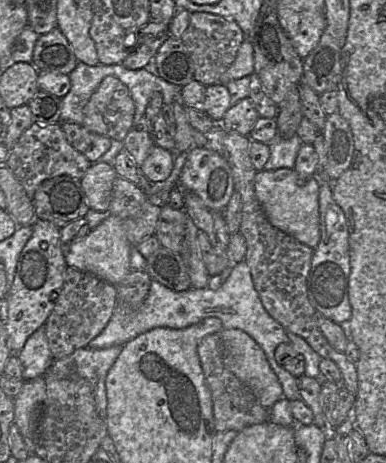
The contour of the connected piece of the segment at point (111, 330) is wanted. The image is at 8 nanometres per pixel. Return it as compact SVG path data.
M245 260L233 264L229 276L218 290L208 287L203 289L189 288L185 291L173 291L156 280L151 280L149 292L142 305L133 309L118 303L103 331L87 345L93 349L105 349L112 346L123 346L138 335L156 327L184 329L209 317L219 318L222 329L240 329L253 338L264 351L266 358L278 377L283 388L283 396L288 400L301 399L297 378L285 370L275 360L275 348L281 343L290 342L285 328L266 311L251 277L250 268Z

